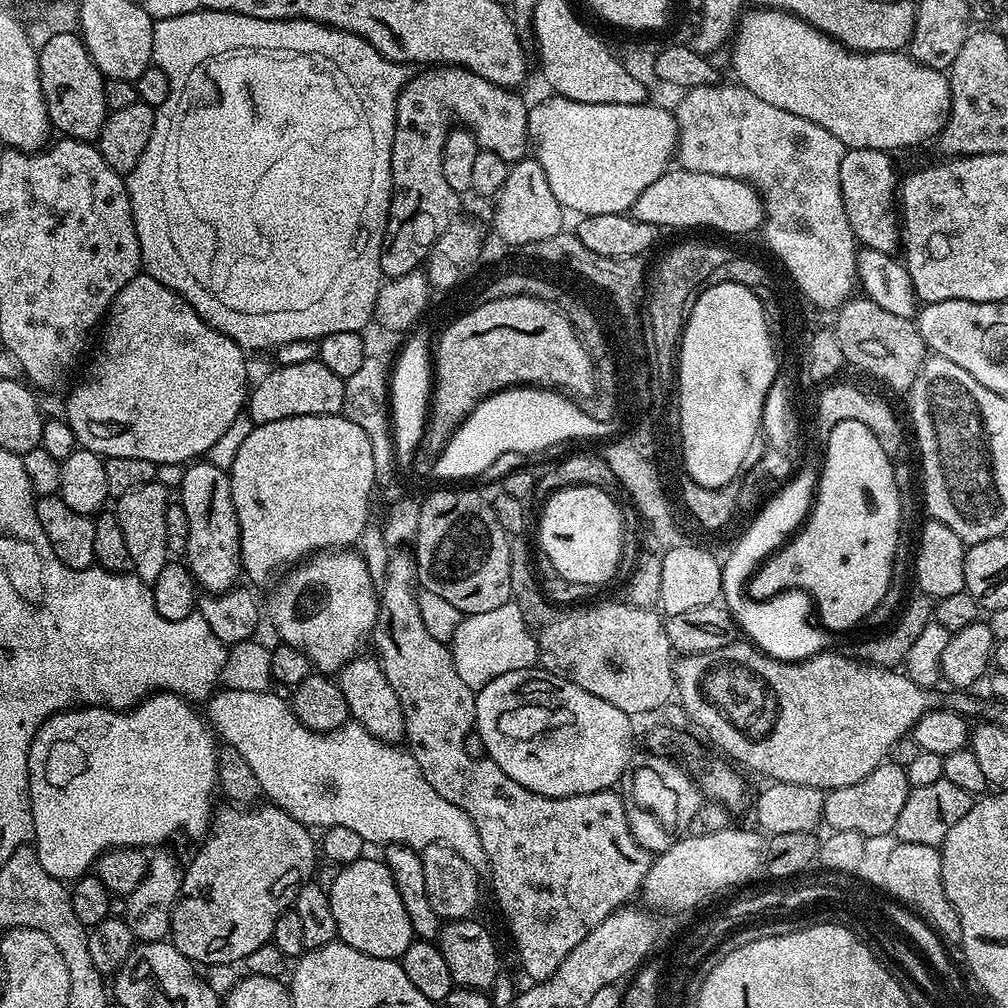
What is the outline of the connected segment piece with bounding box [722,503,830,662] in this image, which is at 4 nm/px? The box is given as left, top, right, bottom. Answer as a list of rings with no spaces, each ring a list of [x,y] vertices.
[[[765,503],[763,507],[755,513],[756,521],[748,528],[748,533],[737,542],[732,548],[732,553],[725,559],[722,564],[722,600],[729,612],[732,613],[732,619],[736,621],[739,631],[745,632],[747,639],[755,644],[761,652],[774,656],[778,660],[787,660],[789,662],[799,662],[808,659],[809,656],[817,655],[829,647],[828,639],[830,633],[823,624],[820,623],[819,616],[816,615],[816,606],[810,594],[805,596],[796,596],[792,590],[792,596],[788,596],[788,590],[776,592],[776,596],[768,596],[768,600],[760,600],[760,593],[756,595],[756,600],[752,596],[744,596],[748,592],[748,576],[752,576],[752,552],[772,552],[784,536],[788,536],[788,528],[792,528],[792,516],[772,516],[772,507]]]

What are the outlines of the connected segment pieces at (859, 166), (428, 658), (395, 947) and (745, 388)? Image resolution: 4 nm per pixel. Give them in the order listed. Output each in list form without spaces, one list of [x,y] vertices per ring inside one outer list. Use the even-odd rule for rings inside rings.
[[[849,148],[842,158],[842,202],[857,241],[870,250],[895,253],[901,247],[898,215],[898,175],[891,155],[873,148]]]
[[[393,551],[386,566],[385,588],[378,593],[378,611],[376,613],[376,625],[372,627],[370,637],[371,643],[376,643],[375,655],[380,662],[380,668],[384,671],[386,682],[394,686],[394,694],[398,694],[398,702],[402,702],[402,714],[404,715],[404,740],[406,741],[407,751],[412,753],[414,762],[422,770],[426,782],[446,798],[446,802],[454,802],[469,816],[478,830],[478,838],[482,838],[482,850],[486,850],[488,859],[488,868],[492,872],[492,892],[496,895],[496,904],[500,907],[500,912],[504,915],[504,920],[508,923],[508,932],[512,935],[512,944],[516,947],[516,952],[520,955],[520,968],[529,976],[529,981],[537,982],[550,978],[558,966],[562,965],[563,959],[570,954],[574,946],[582,942],[585,936],[610,913],[617,908],[623,908],[629,903],[628,900],[632,895],[641,891],[646,874],[650,870],[654,859],[653,853],[648,852],[634,838],[634,834],[628,825],[628,810],[626,801],[619,791],[609,790],[606,792],[595,792],[594,794],[578,794],[577,796],[567,796],[566,798],[550,798],[542,794],[534,794],[534,790],[526,790],[526,786],[518,786],[510,774],[501,771],[500,767],[490,759],[475,760],[466,754],[464,749],[464,737],[467,733],[473,731],[476,723],[476,692],[465,682],[462,682],[461,675],[455,669],[455,660],[452,657],[452,650],[448,644],[438,642],[438,638],[432,637],[426,630],[426,622],[422,622],[422,610],[420,609],[420,597],[417,589],[414,587],[416,580],[416,561],[413,553]]]
[[[380,858],[368,859],[343,865],[330,883],[328,897],[330,910],[334,910],[336,935],[339,943],[354,946],[354,950],[362,950],[362,954],[399,960],[414,939],[410,917],[406,914],[406,906],[402,906],[402,894],[398,894],[398,886],[394,886],[387,864]]]
[[[712,284],[692,305],[678,353],[680,448],[685,471],[702,487],[724,488],[741,475],[740,467],[756,435],[761,435],[763,406],[778,373],[775,347],[777,345],[764,314],[764,300],[753,289],[737,284]]]

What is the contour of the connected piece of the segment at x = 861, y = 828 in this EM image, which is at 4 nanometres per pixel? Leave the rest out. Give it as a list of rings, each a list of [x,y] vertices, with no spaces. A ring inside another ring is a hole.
[[[891,762],[879,764],[862,782],[824,792],[823,823],[834,832],[856,832],[865,838],[884,836],[895,829],[898,813],[909,794],[906,767]]]

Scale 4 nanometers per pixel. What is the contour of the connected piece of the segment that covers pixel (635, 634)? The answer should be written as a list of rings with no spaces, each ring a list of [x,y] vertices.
[[[627,602],[620,604],[596,604],[593,608],[580,606],[577,612],[568,610],[557,615],[554,622],[539,629],[539,667],[546,672],[561,676],[564,680],[574,682],[574,686],[582,686],[582,690],[590,690],[590,694],[598,694],[598,698],[606,698],[610,706],[618,706],[627,716],[639,718],[643,712],[652,712],[660,708],[668,699],[673,699],[676,686],[674,673],[674,653],[666,638],[664,620],[659,611],[650,608],[636,608]]]

